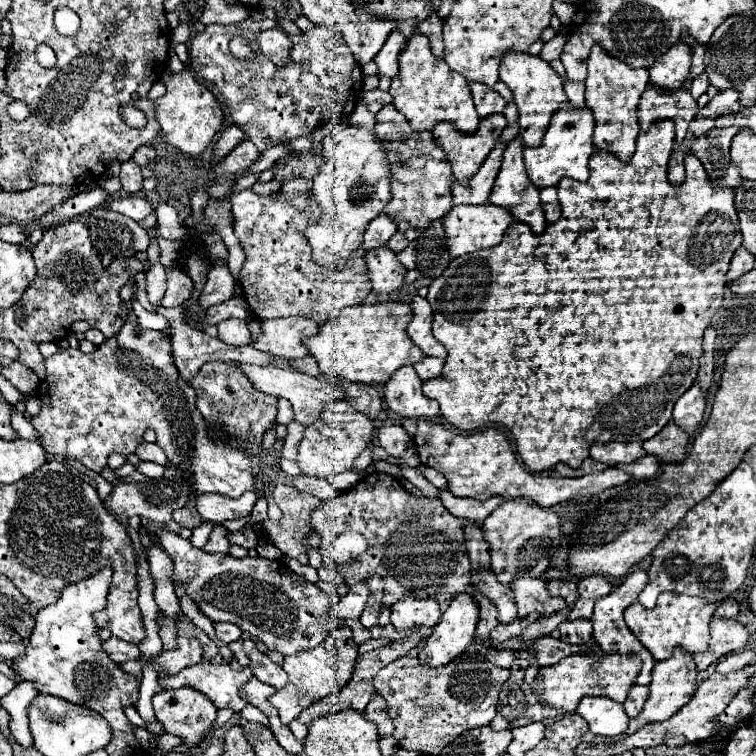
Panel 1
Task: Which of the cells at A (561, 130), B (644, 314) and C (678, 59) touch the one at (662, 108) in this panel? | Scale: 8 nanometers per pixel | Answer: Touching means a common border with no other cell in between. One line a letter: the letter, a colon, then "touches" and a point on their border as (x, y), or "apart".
A: apart
B: touches (662, 119)
C: touches (664, 90)

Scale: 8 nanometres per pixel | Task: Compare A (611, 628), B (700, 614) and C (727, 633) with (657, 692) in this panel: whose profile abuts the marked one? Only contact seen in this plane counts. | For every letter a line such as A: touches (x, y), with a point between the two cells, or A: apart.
A: touches (651, 672)
B: touches (672, 651)
C: touches (694, 662)

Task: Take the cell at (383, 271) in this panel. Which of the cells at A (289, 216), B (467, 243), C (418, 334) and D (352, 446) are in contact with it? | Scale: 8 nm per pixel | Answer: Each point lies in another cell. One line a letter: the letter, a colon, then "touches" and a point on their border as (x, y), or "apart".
A: touches (366, 271)
B: apart
C: apart
D: apart

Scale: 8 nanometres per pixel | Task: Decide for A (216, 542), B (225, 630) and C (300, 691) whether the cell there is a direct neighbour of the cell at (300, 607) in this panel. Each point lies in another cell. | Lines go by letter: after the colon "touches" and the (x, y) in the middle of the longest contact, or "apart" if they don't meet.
A: touches (214, 552)
B: touches (231, 623)
C: touches (313, 646)

